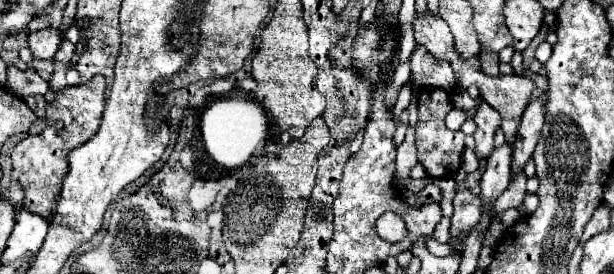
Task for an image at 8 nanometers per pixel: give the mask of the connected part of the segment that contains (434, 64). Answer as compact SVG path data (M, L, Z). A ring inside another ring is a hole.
M418 46L412 56L412 74L420 80L422 86L436 84L444 86L446 90L452 90L450 86L456 86L456 78L450 64L434 58L424 46Z

